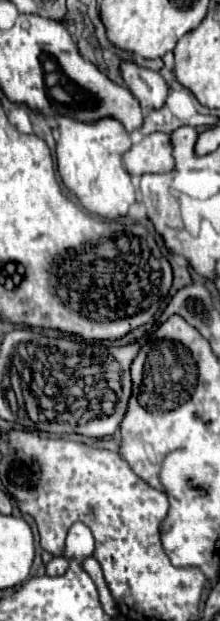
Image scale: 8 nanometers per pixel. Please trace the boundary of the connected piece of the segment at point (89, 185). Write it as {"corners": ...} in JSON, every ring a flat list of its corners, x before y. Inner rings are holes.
{"corners":[[55,115,59,123,57,139,57,169,69,191,77,195,81,205,105,219,127,215,129,205,135,201,131,177,123,167,121,155,131,147,129,133,113,117,101,117,91,123,81,123,69,115]]}

